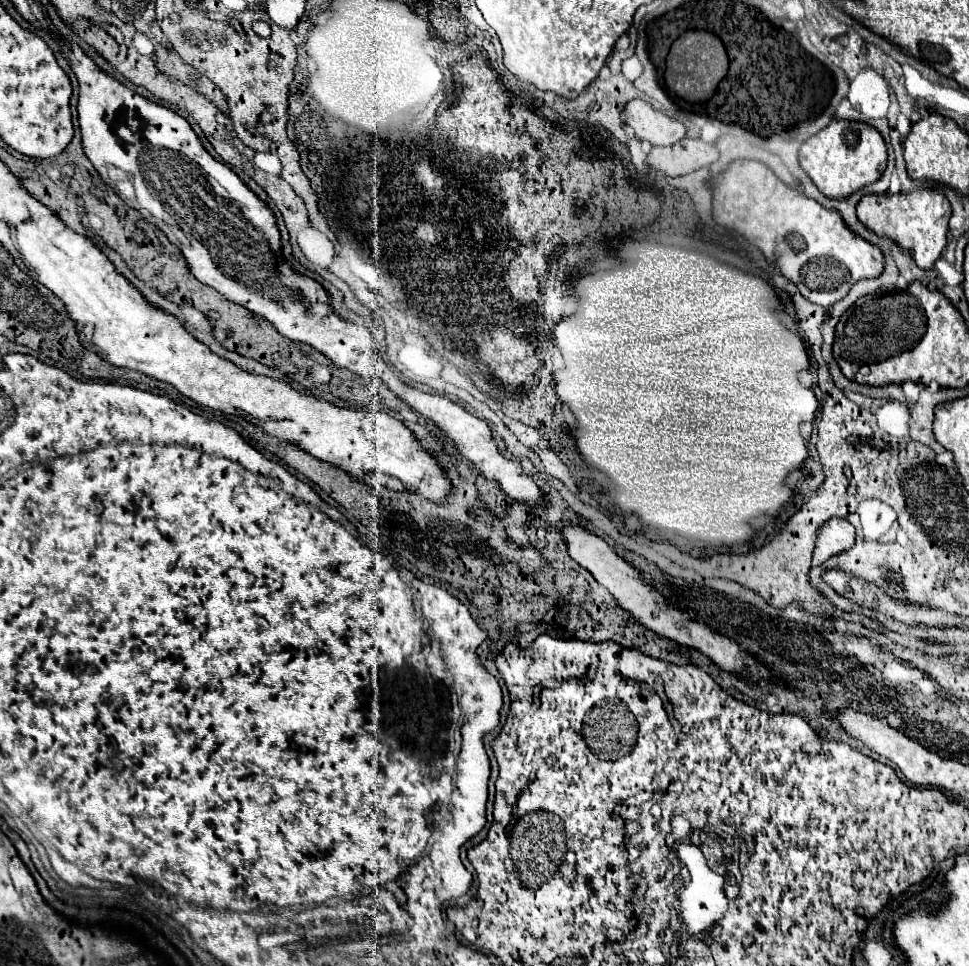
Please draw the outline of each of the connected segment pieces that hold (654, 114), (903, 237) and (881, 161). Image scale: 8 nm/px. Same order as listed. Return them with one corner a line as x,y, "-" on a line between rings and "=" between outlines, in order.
632,99
626,105
624,113
624,123
634,131
634,137
642,143
646,141
654,147
668,147
686,135
686,129
680,121
656,111
642,99
=
912,191
912,193
898,193
898,195
866,195
858,203
858,219
860,223
876,233
878,237
892,239
902,251
908,251
916,265
924,271
932,269
936,259
942,255
946,247
946,233
948,233
948,219
952,209
944,195
936,191
=
832,119
828,127
812,135
800,147
800,167
830,199
846,199
866,185
876,183
886,169
886,145
882,135
860,121

